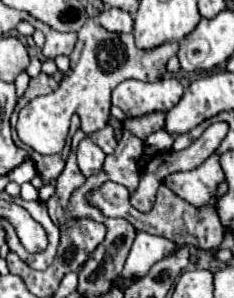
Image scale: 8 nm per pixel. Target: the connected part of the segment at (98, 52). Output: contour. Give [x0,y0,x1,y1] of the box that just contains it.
[17,19,177,155]

